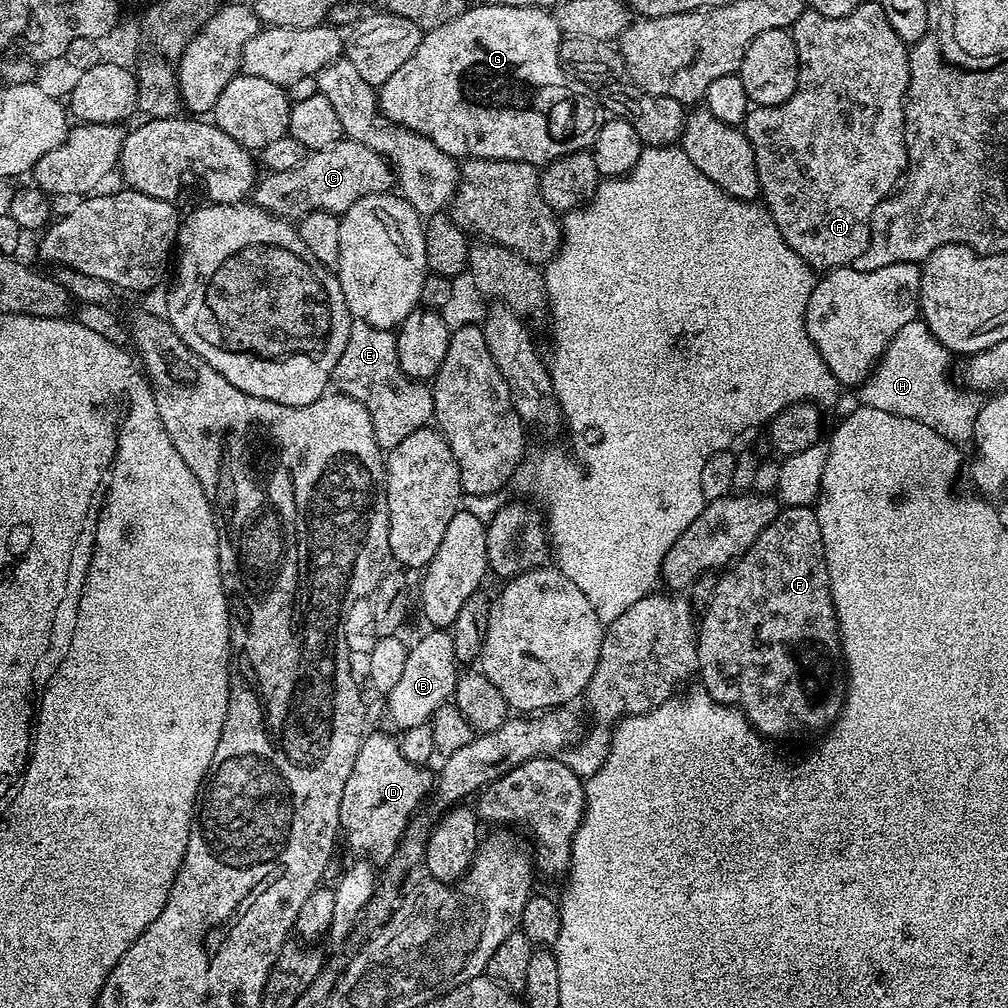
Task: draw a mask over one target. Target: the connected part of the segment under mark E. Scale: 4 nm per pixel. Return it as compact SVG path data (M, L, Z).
M359 322L353 323L350 334L346 338L346 350L342 350L342 358L338 358L334 366L330 384L340 395L354 398L362 402L362 406L366 406L370 414L370 422L374 426L376 443L384 450L391 450L394 446L398 446L398 442L404 441L409 434L414 434L414 430L425 427L434 417L434 398L431 387L410 379L404 373L398 362L396 333L387 328L375 328Z

